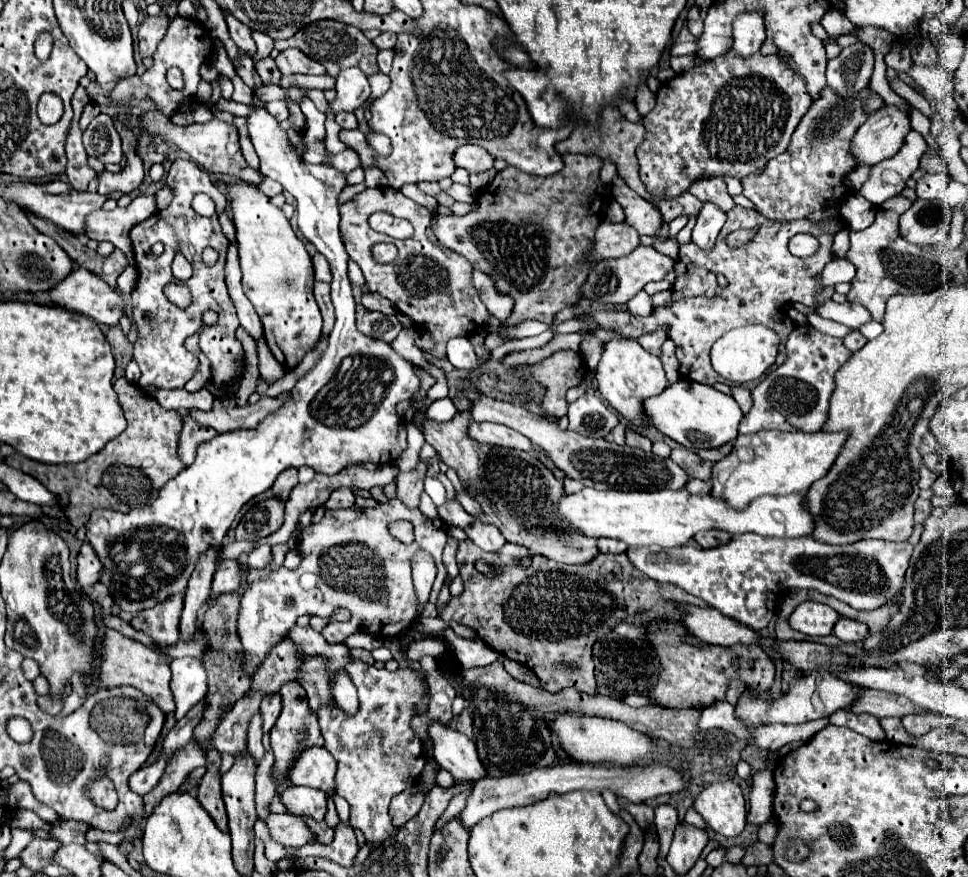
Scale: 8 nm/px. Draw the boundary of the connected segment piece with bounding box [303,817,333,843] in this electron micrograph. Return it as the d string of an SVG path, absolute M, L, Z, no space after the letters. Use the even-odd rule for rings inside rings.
M303 817L305 821L307 821L307 825L317 833L317 837L319 837L319 843L331 843L331 839L333 839L333 829L325 823L325 821L321 821L321 823L317 823L317 821L313 821L313 819L307 819L307 817Z

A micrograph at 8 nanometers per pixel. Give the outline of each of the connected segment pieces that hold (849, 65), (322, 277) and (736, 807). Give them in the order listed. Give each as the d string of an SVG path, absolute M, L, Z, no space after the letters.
M861 41L841 49L839 57L829 59L827 63L827 85L841 97L855 97L857 91L869 85L873 59L873 49Z
M319 253L313 255L313 269L315 269L315 279L317 279L317 281L327 281L327 283L331 283L329 263L327 263L327 259L323 259L323 255L319 255Z
M719 781L703 789L693 807L703 815L713 831L725 837L737 837L747 823L745 799L741 789L731 781Z

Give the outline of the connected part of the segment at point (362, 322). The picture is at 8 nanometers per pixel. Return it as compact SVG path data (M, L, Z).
M361 303L357 305L357 329L367 337L383 339L385 343L391 343L395 337L393 317L385 317L379 311L369 311Z

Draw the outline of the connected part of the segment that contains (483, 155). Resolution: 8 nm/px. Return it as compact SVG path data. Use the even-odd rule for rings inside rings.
M477 145L457 147L453 161L455 161L455 167L467 169L469 173L481 173L493 167L493 157L483 147L477 147Z

